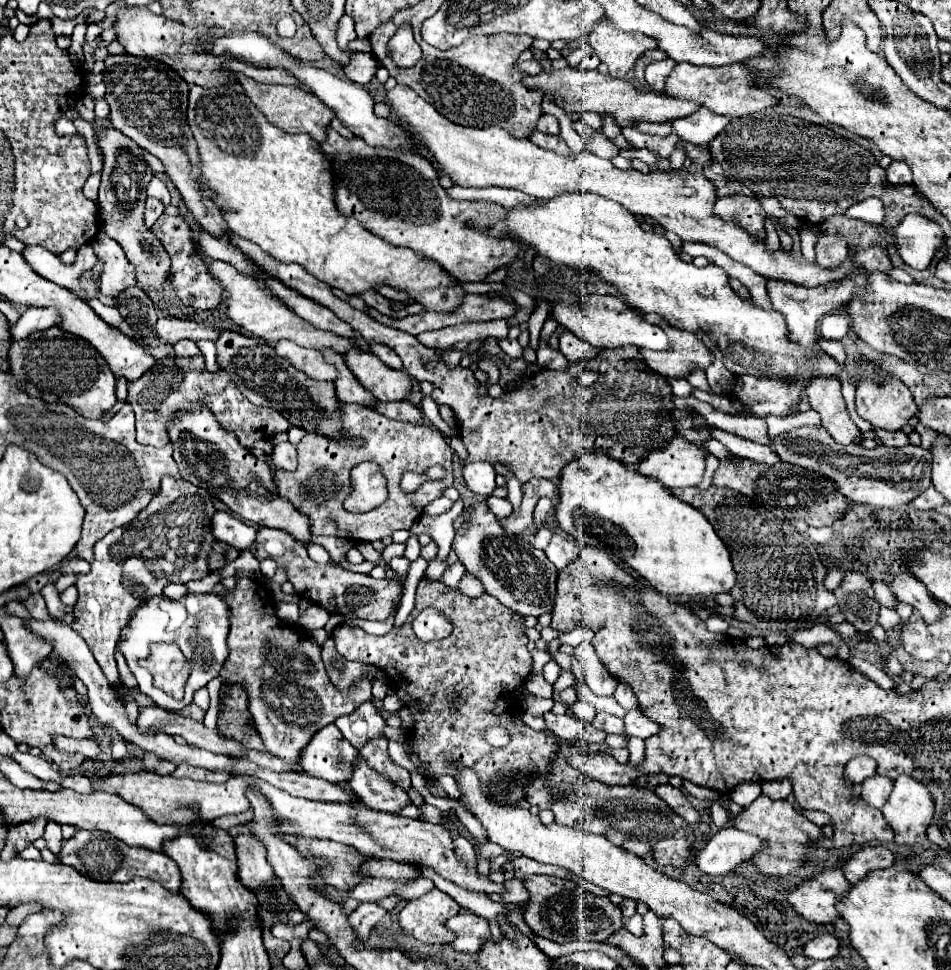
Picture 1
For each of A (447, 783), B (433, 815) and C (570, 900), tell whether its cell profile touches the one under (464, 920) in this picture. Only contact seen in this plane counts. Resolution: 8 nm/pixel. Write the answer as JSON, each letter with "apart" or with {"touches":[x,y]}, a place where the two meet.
{"A":"apart","B":"apart","C":"apart"}

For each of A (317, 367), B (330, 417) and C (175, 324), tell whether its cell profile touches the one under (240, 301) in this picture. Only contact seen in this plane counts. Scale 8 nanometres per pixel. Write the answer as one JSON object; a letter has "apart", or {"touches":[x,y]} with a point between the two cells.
{"A":{"touches":[297,344]},"B":{"touches":[262,340]},"C":"apart"}

